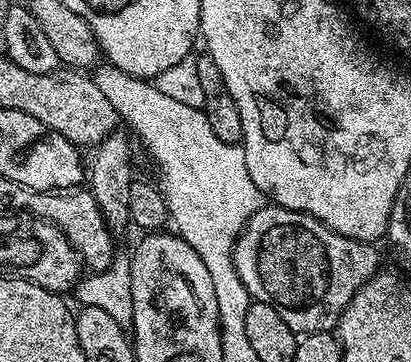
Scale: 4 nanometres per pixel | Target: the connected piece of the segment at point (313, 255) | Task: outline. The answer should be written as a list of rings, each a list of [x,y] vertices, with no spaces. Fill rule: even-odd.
[[[269,202],[246,222],[245,229],[233,248],[233,261],[250,297],[256,303],[270,304],[279,310],[279,318],[283,318],[283,322],[287,322],[293,332],[333,332],[341,311],[382,267],[381,256],[373,248],[376,247],[372,243],[347,238],[307,214]]]

